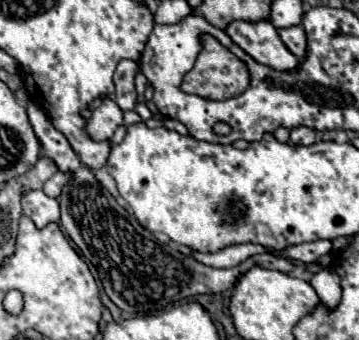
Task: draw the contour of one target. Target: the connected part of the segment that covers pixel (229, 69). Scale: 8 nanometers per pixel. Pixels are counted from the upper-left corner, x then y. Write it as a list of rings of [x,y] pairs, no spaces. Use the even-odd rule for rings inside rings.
[[[207,36],[203,38],[203,50],[197,56],[193,70],[183,78],[181,90],[187,94],[211,98],[211,100],[225,100],[229,96],[239,96],[247,86],[249,86],[247,66],[233,52],[229,52],[217,40],[211,40],[211,36]]]

